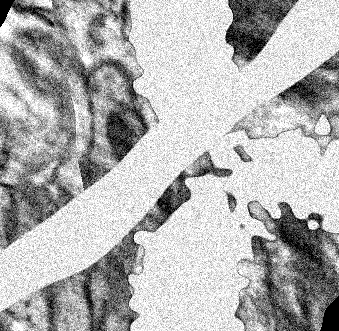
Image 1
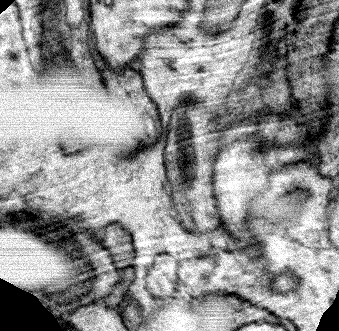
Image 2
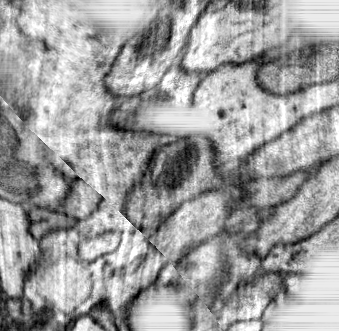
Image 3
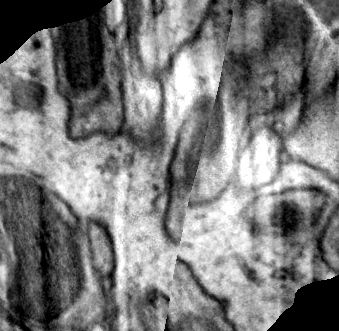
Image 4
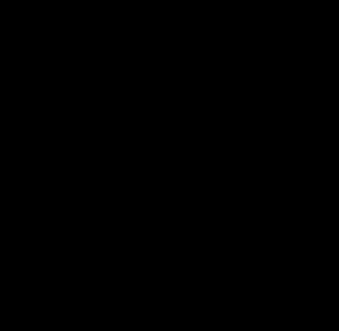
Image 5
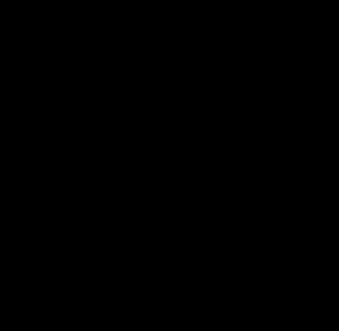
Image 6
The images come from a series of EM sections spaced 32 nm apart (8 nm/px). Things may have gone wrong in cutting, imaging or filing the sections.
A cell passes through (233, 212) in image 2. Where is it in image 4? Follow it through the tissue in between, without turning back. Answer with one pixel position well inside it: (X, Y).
(260, 161)

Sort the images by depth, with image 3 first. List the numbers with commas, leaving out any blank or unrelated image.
3, 1, 2, 4

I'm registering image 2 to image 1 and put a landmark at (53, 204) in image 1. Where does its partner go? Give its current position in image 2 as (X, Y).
(276, 143)

